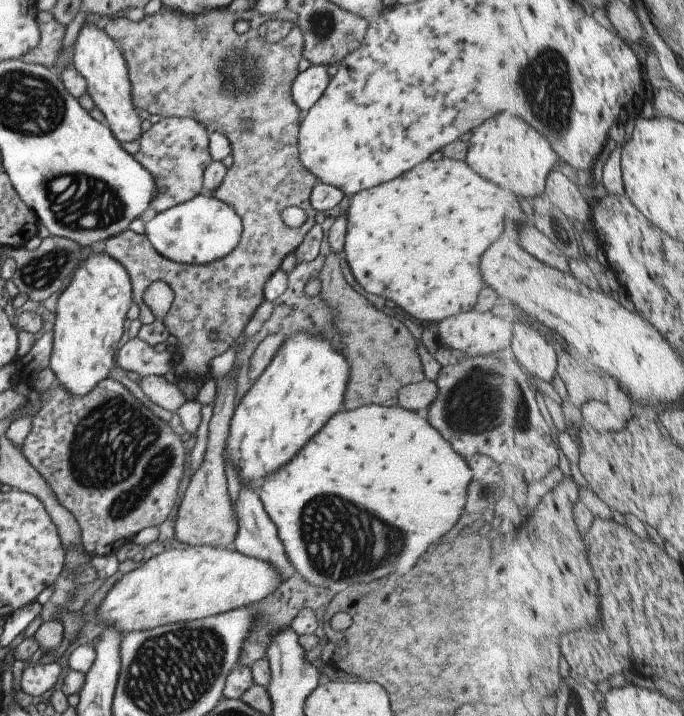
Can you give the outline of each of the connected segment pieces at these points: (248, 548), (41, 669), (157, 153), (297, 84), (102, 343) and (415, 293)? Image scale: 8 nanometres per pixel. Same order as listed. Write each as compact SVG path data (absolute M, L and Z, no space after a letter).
M247 483L242 485L239 498L236 500L235 515L239 521L239 529L233 542L234 550L244 556L263 560L279 573L280 581L288 580L296 570L287 557L282 541L278 538L276 525L264 510L256 488L252 489Z
M30 661L20 678L21 690L38 699L45 692L53 690L61 670L58 663L42 664Z
M164 117L163 120L141 134L138 138L140 150L133 157L155 178L157 189L151 202L151 208L157 213L164 212L177 204L186 202L195 196L203 194L203 176L206 167L213 161L209 153L209 132L192 117Z
M312 65L294 79L291 95L296 106L303 114L314 106L324 94L330 78L327 67L324 65Z
M92 253L77 266L57 301L49 362L59 384L67 388L69 395L87 395L117 367L116 348L124 334L126 312L132 303L131 278L112 256Z
M442 158L438 160L438 162L426 159L424 162L417 164L414 168L411 168L408 172L404 172L404 174L388 182L357 192L351 198L349 206L347 207L344 259L352 269L353 275L360 283L360 286L366 292L396 302L402 310L406 310L408 314L411 314L414 318L419 318L422 322L439 323L448 317L470 312L475 308L476 296L478 296L480 288L484 286L482 276L480 276L480 272L478 272L478 262L480 262L480 256L484 254L484 250L502 238L502 234L516 234L516 228L518 228L522 222L526 222L526 220L532 222L530 206L528 205L528 208L522 210L522 204L518 202L518 194L514 194L514 192L514 189L512 189L511 192L507 192L506 189L496 186L492 181L484 180L482 176L478 176L478 174L476 174L470 166L466 166L464 162L456 162L456 160L448 160L446 158Z

